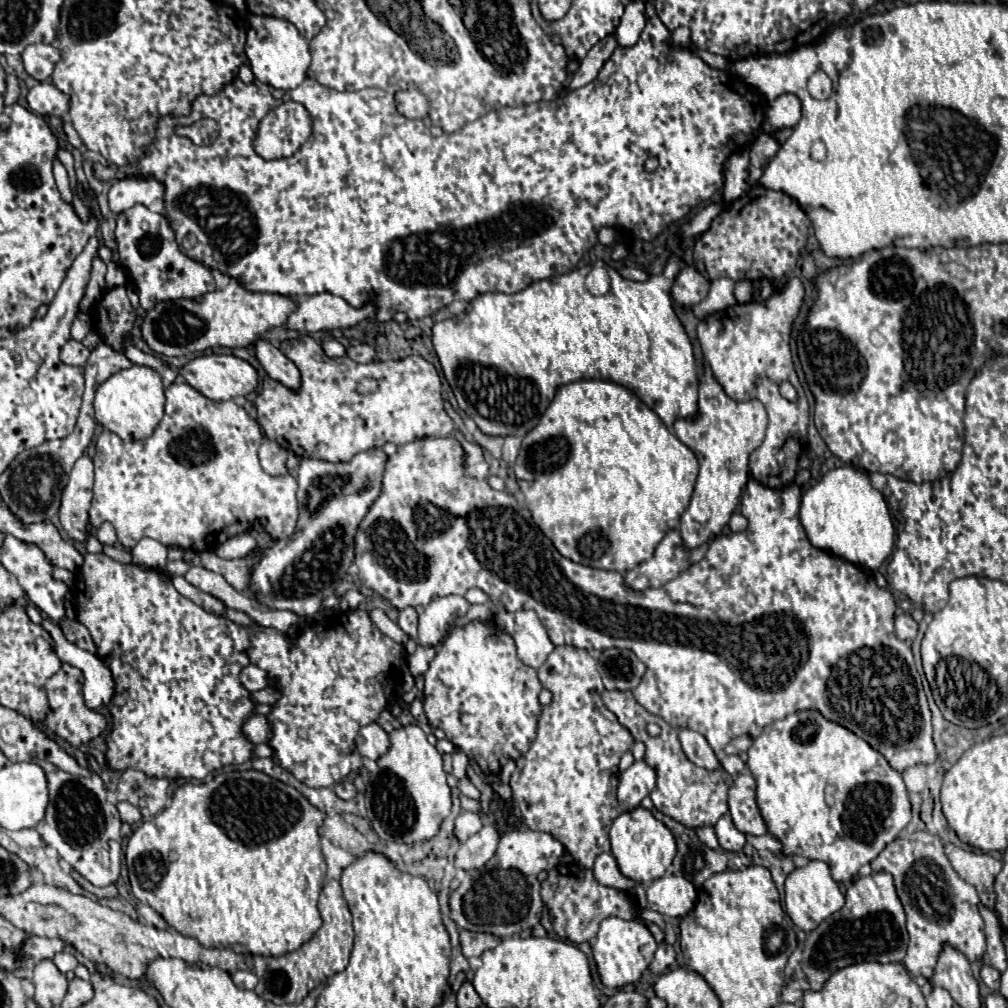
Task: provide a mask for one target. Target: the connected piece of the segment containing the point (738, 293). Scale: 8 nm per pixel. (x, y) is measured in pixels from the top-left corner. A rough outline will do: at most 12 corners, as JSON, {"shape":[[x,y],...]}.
{"shape":[[740,280],[734,296],[740,304],[752,300],[752,282]]}

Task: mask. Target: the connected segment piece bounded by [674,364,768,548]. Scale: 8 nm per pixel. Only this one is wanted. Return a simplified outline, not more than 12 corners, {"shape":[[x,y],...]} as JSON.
{"shape":[[704,364],[698,414],[674,422],[700,462],[686,548],[728,524],[768,416]]}

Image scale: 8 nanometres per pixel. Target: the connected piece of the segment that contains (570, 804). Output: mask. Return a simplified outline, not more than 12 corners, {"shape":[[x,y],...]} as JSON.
{"shape":[[558,646],[510,788],[582,868],[610,852],[632,734],[598,662]]}

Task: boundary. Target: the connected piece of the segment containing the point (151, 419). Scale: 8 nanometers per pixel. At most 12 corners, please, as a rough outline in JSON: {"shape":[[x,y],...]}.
{"shape":[[116,372],[96,390],[96,422],[148,438],[164,414],[160,374]]}

